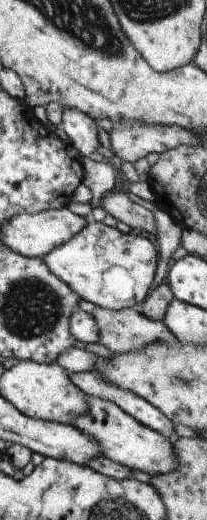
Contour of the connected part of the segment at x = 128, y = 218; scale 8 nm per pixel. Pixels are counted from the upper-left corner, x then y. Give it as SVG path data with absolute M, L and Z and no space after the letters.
M113 190L106 193L102 197L100 206L105 209L107 214L113 216L117 221L127 224L132 229L142 228L148 233L155 233L153 214L147 208L129 200L129 196L125 192Z

